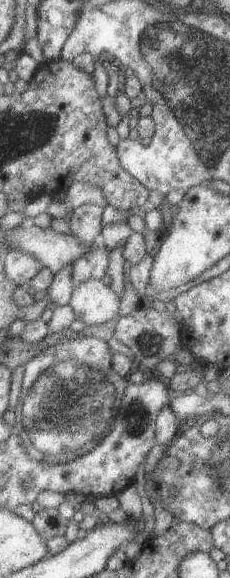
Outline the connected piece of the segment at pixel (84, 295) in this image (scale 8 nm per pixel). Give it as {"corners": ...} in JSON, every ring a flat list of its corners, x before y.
{"corners":[[89,279,74,290,70,305,86,326,101,326,120,318,121,295,103,280]]}

